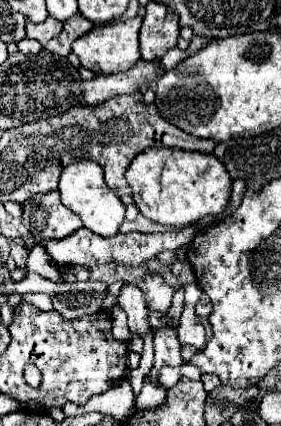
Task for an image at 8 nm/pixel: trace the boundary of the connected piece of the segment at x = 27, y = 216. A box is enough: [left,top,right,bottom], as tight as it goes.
[22,192,82,240]

